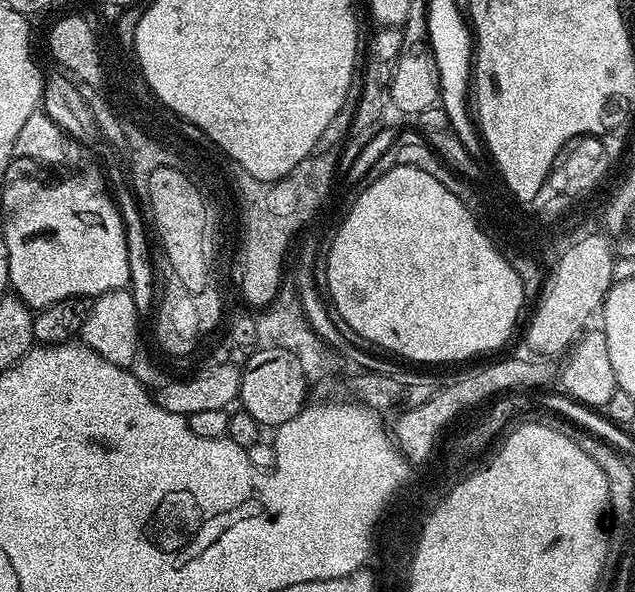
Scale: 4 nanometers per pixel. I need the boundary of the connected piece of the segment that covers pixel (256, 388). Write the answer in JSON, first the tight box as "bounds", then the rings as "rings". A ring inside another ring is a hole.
{"bounds":[240,348,308,427],"rings":[[[259,348],[251,352],[250,358],[240,369],[240,405],[245,412],[256,419],[259,426],[277,427],[292,419],[307,404],[306,386],[308,380],[300,361],[290,350]]]}

